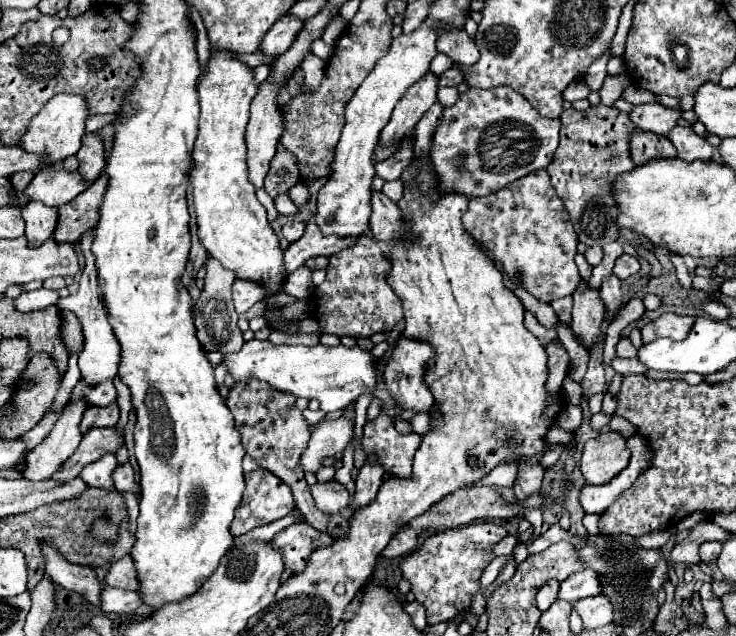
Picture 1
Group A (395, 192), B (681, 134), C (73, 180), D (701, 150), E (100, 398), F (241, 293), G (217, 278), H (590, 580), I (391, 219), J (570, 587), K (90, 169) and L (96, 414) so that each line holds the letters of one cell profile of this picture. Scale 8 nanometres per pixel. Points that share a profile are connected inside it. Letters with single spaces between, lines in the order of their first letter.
A
B D
C
E
F
G
H J
I
K
L

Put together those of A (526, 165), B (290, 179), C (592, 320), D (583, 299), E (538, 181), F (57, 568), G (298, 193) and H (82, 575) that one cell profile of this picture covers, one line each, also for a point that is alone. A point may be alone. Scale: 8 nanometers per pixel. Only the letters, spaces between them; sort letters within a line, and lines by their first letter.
A
B
C D
E
F H
G

